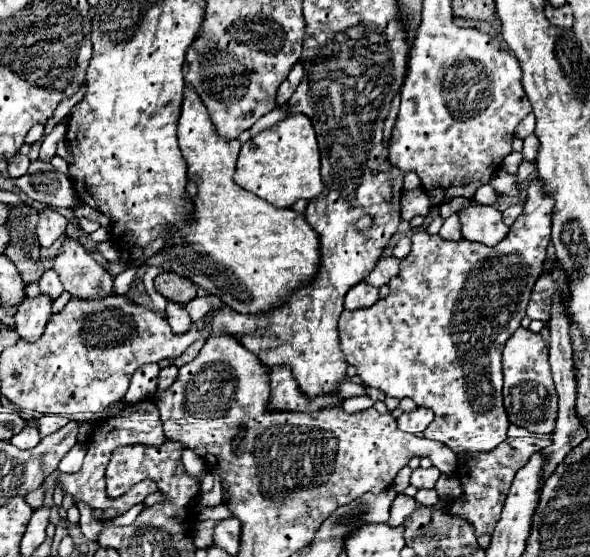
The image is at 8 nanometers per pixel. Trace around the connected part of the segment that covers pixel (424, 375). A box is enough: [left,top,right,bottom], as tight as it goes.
[340,177,554,453]

